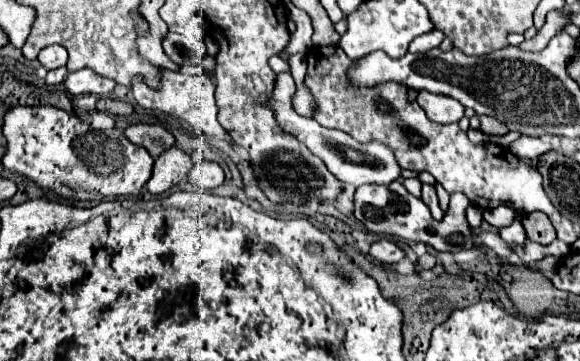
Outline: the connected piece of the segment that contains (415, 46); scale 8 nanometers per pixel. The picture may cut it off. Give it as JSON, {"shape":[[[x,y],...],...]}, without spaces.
{"shape":[[[433,30],[433,32],[427,32],[423,36],[417,36],[417,40],[413,40],[409,44],[409,52],[419,52],[419,54],[429,52],[431,48],[437,48],[443,42],[443,38],[445,38],[445,34],[441,34],[439,30]]]}

